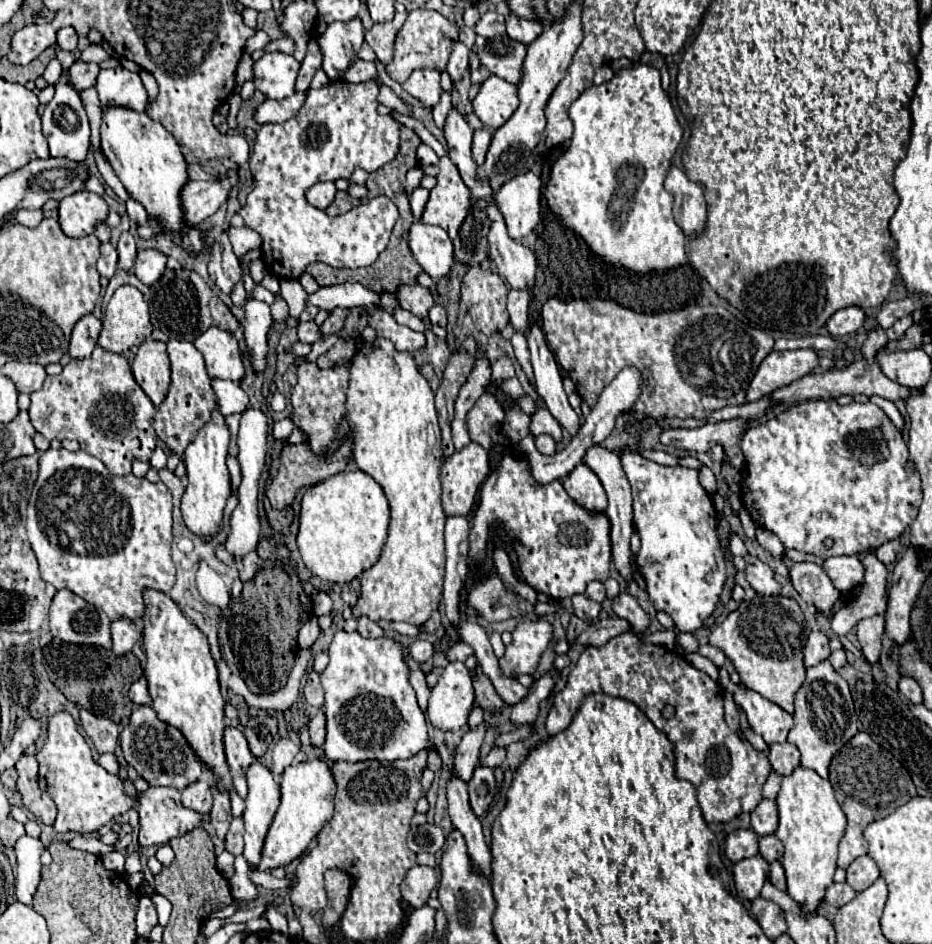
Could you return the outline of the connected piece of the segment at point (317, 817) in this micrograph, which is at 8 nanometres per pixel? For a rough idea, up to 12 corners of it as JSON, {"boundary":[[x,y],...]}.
{"boundary":[[324,760],[288,766],[258,870],[296,860],[330,822]]}

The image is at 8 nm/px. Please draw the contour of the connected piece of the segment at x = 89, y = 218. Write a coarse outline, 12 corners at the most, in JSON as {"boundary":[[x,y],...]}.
{"boundary":[[78,190],[60,200],[60,226],[84,238],[108,216],[102,196]]}

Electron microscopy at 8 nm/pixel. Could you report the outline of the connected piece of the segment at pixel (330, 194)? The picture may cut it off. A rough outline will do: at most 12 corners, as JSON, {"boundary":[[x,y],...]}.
{"boundary":[[316,182],[306,190],[306,200],[326,210],[334,200],[334,182]]}

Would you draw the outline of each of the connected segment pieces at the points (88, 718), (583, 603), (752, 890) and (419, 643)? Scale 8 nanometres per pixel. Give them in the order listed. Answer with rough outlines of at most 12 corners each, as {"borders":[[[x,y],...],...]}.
{"borders":[[[80,708],[80,720],[98,754],[114,752],[118,724]],[[584,594],[572,596],[574,614],[592,622],[600,614],[600,604]],[[758,854],[734,864],[742,900],[760,896],[768,862]],[[416,638],[408,646],[410,658],[426,662],[432,656],[432,644]]]}

